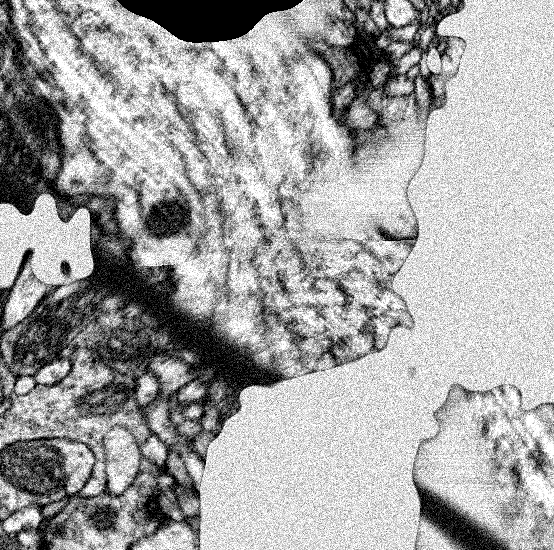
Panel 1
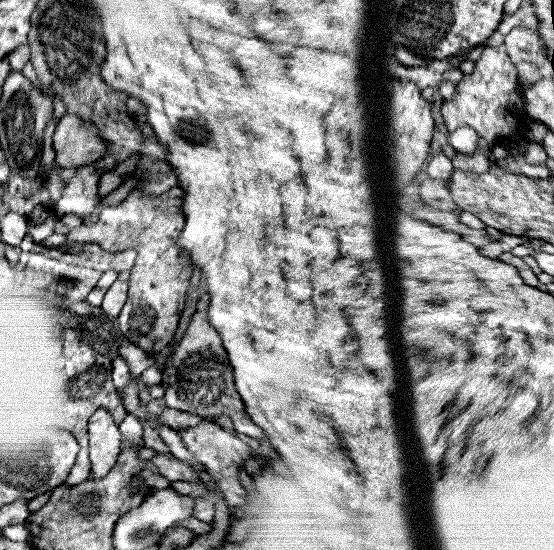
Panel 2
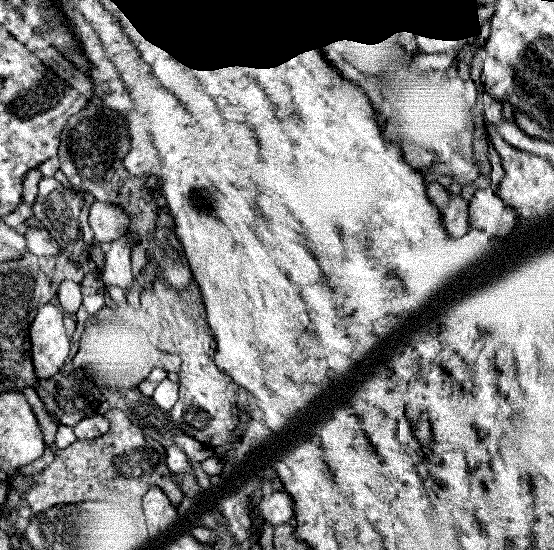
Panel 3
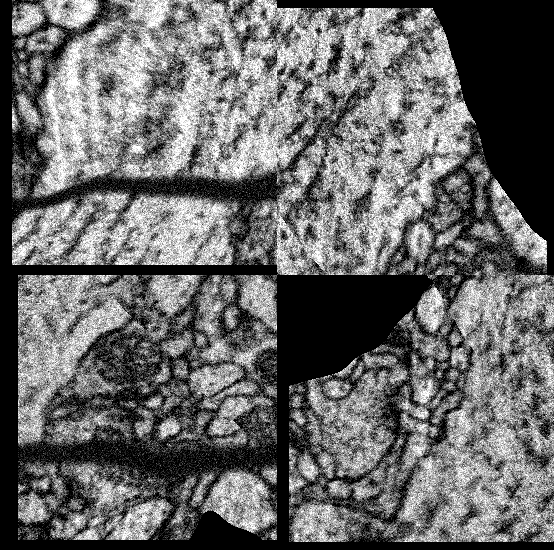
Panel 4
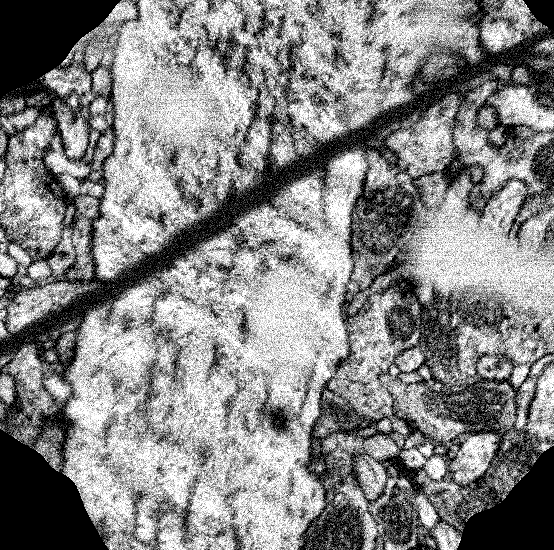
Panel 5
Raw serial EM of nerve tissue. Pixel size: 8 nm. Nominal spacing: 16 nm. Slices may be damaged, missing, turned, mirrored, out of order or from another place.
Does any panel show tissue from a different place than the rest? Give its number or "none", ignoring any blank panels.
none

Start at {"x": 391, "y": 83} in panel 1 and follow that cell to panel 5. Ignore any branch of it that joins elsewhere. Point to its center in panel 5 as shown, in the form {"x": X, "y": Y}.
{"x": 5, "y": 385}

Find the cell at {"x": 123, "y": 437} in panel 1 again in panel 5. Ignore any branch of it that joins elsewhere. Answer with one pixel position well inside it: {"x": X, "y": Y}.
{"x": 496, "y": 218}

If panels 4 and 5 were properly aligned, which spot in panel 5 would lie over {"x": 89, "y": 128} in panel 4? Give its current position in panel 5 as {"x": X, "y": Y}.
{"x": 118, "y": 367}

